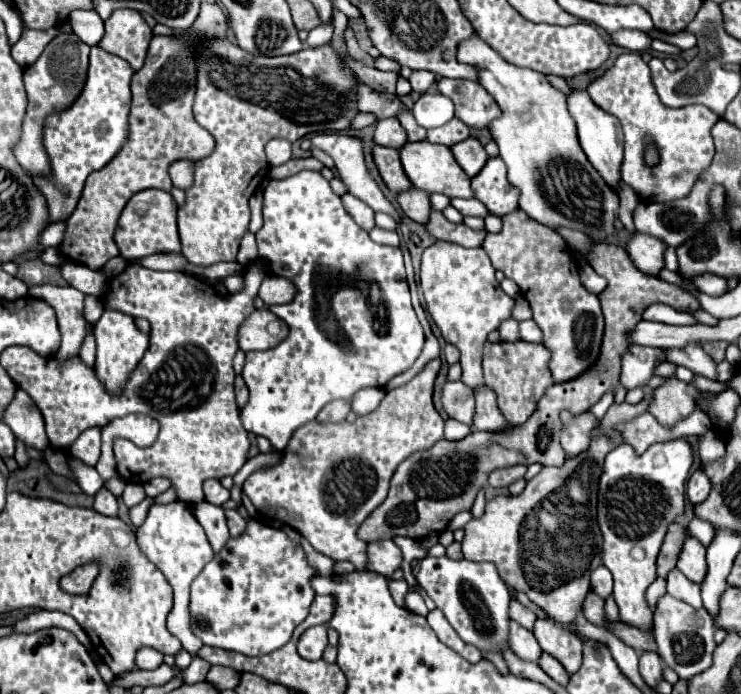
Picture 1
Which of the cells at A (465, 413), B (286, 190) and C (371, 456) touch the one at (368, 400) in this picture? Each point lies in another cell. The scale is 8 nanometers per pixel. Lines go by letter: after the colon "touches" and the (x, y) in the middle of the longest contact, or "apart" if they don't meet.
A: apart
B: touches (363, 388)
C: touches (378, 405)

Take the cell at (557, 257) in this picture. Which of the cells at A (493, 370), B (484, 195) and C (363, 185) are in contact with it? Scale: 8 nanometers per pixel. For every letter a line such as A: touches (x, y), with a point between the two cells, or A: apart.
A: touches (548, 361)
B: touches (509, 212)
C: apart

